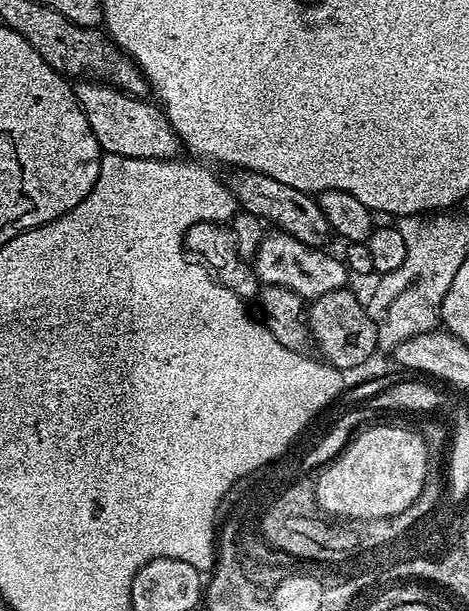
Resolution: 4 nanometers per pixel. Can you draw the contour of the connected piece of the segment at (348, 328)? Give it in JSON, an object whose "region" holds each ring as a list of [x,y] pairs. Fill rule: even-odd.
{"region":[[[347,288],[339,289],[338,291],[330,291],[330,295],[322,295],[315,298],[307,306],[306,316],[308,319],[308,331],[313,342],[320,344],[319,356],[323,358],[327,364],[332,365],[335,369],[341,371],[349,371],[355,365],[360,365],[372,352],[377,352],[378,346],[376,343],[376,325],[370,319],[365,302],[359,301],[354,294],[348,293]]]}

